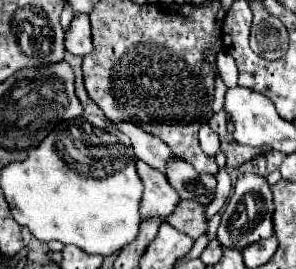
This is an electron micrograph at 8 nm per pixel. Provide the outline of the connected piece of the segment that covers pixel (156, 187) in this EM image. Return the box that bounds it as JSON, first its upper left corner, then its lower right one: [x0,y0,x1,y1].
[137,161,181,221]

